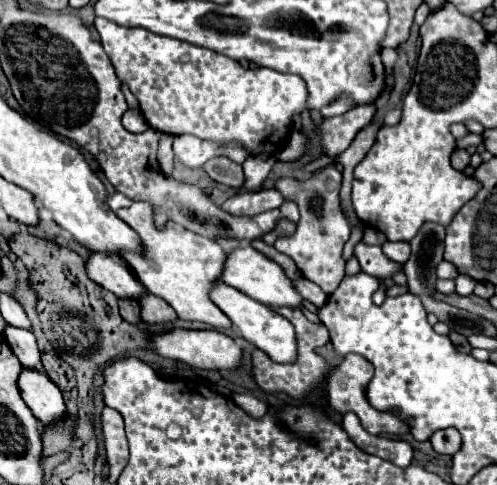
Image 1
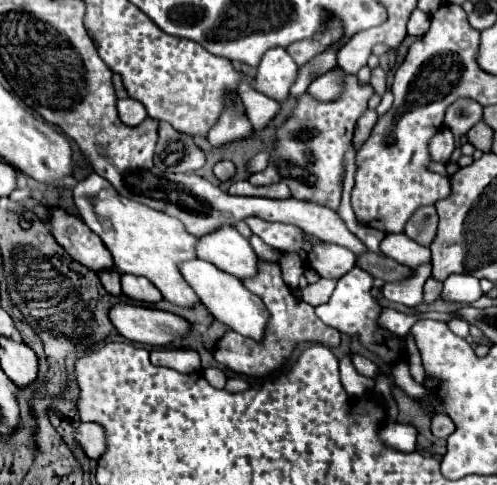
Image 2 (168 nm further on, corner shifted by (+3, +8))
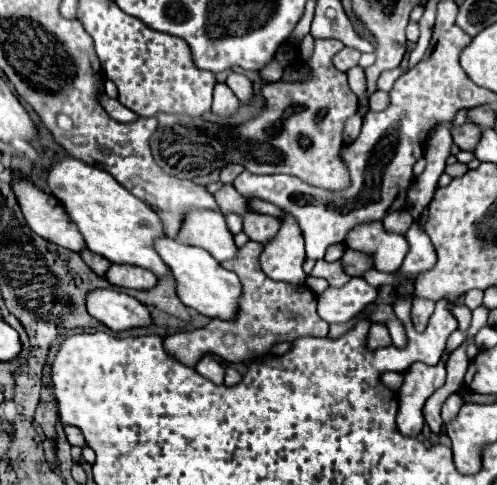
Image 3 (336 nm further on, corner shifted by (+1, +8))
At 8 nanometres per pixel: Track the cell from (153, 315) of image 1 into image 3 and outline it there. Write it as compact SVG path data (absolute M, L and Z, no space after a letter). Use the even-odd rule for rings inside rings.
M113 264L107 270L107 280L119 288L133 288L133 290L151 290L157 286L157 278L153 272L123 264Z

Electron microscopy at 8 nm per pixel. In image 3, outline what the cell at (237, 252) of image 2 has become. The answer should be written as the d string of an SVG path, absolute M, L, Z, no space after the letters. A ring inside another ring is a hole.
M191 212L179 232L179 242L205 248L217 262L237 258L237 244L221 212Z

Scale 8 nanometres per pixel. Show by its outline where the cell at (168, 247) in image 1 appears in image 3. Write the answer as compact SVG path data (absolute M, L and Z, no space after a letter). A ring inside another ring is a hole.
M65 158L51 168L49 186L53 196L65 206L69 218L79 228L91 252L101 254L113 264L131 264L153 272L159 280L171 270L155 250L155 240L165 236L163 222L143 200L127 192L109 172L89 166L75 158Z

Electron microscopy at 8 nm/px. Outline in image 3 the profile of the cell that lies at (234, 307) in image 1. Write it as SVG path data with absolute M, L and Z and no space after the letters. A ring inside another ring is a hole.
M163 238L155 244L163 262L171 268L173 278L177 282L177 294L181 302L203 316L219 318L219 320L235 320L239 316L239 298L241 298L241 282L237 274L225 270L209 252L193 246L185 246L173 238Z

